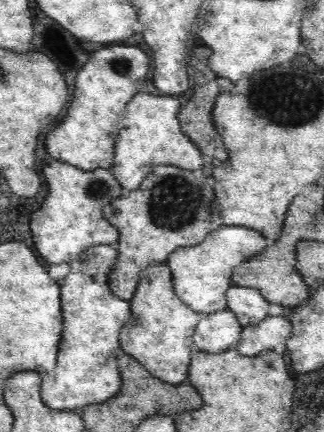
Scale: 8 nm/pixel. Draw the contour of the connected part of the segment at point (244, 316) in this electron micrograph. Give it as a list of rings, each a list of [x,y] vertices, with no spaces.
[[[232,285],[226,296],[228,309],[235,313],[243,327],[257,325],[269,315],[271,303],[254,287]]]

